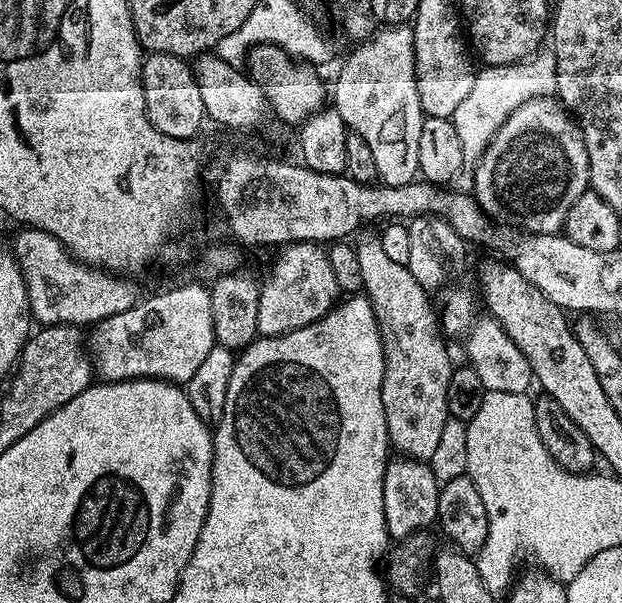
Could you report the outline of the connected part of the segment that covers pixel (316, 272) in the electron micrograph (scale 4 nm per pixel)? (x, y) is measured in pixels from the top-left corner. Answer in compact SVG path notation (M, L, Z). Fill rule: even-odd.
M290 242L276 251L277 259L269 266L265 274L265 282L260 283L258 335L274 338L292 330L303 328L307 324L317 322L332 310L339 301L339 291L335 282L335 275L331 272L331 261L328 260L329 251L324 245L316 242Z

